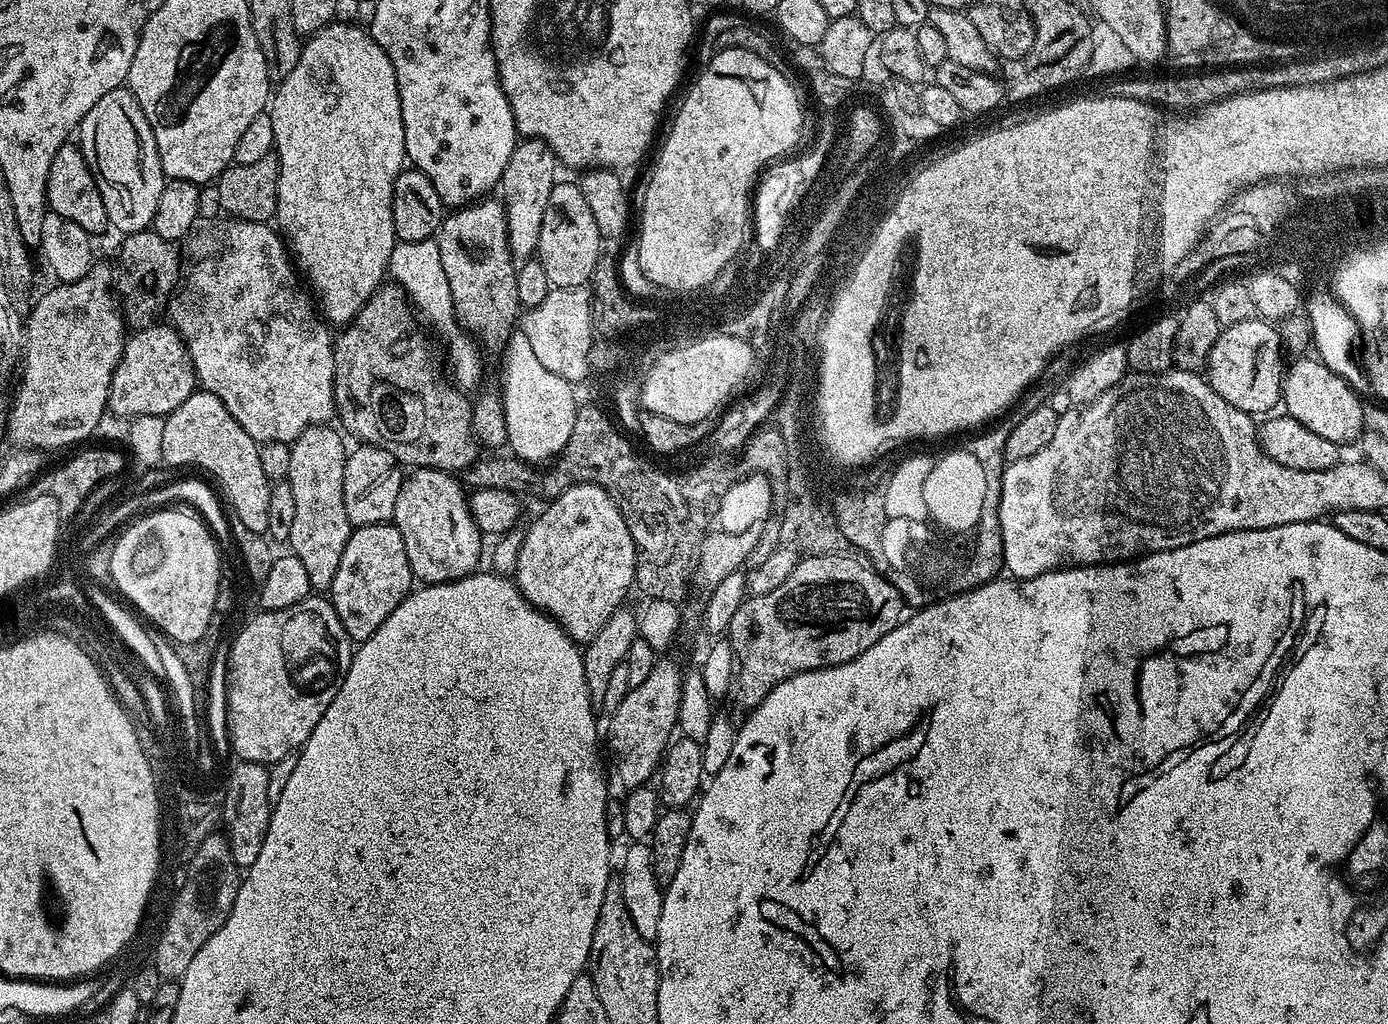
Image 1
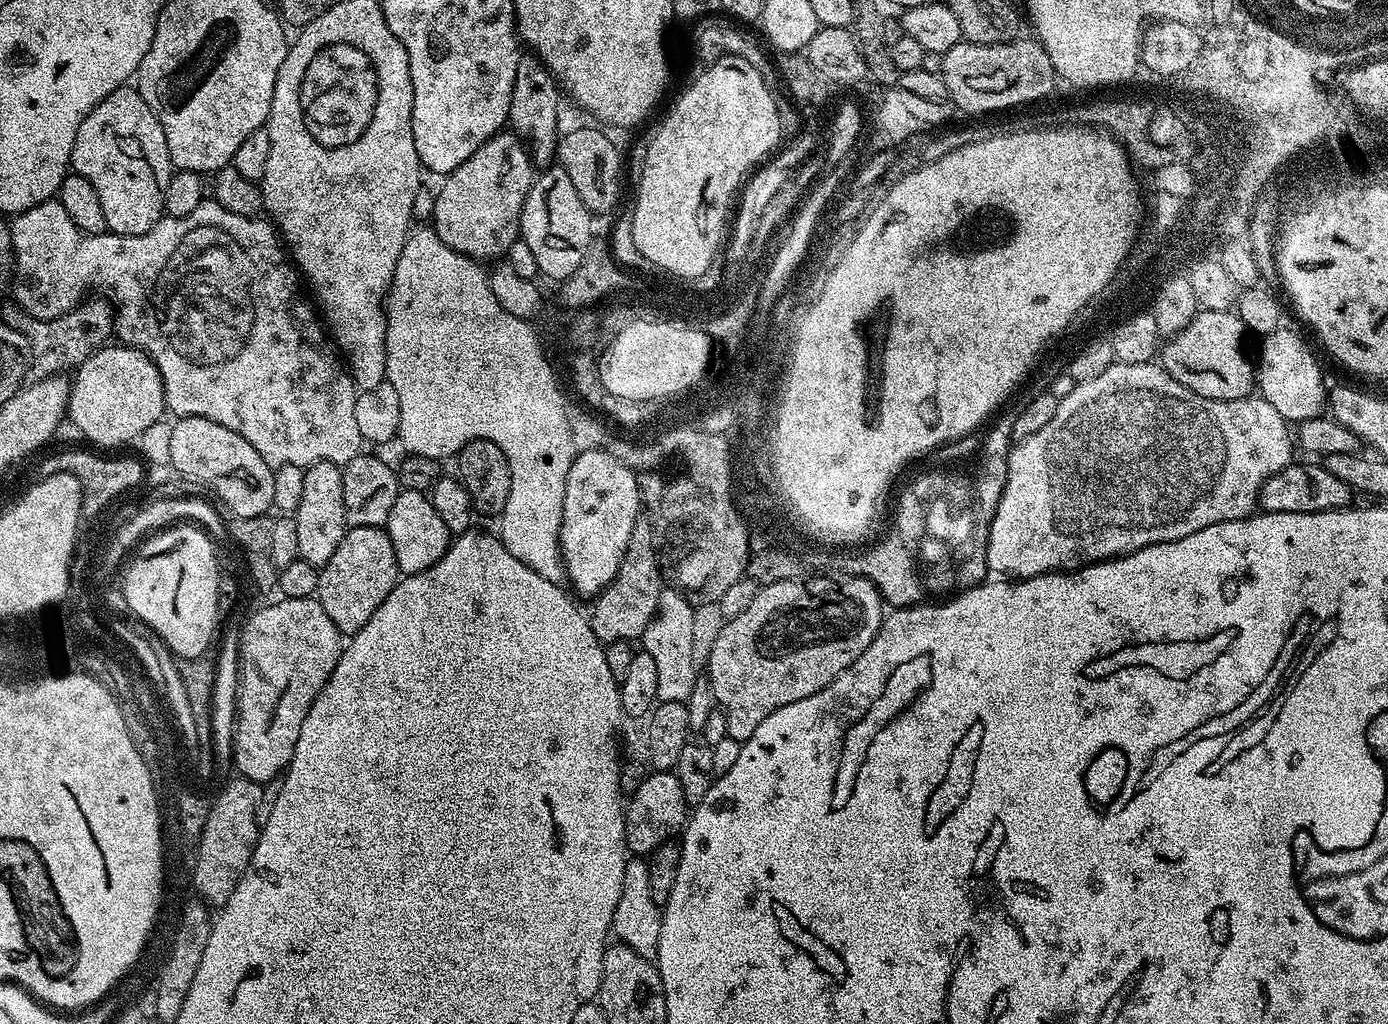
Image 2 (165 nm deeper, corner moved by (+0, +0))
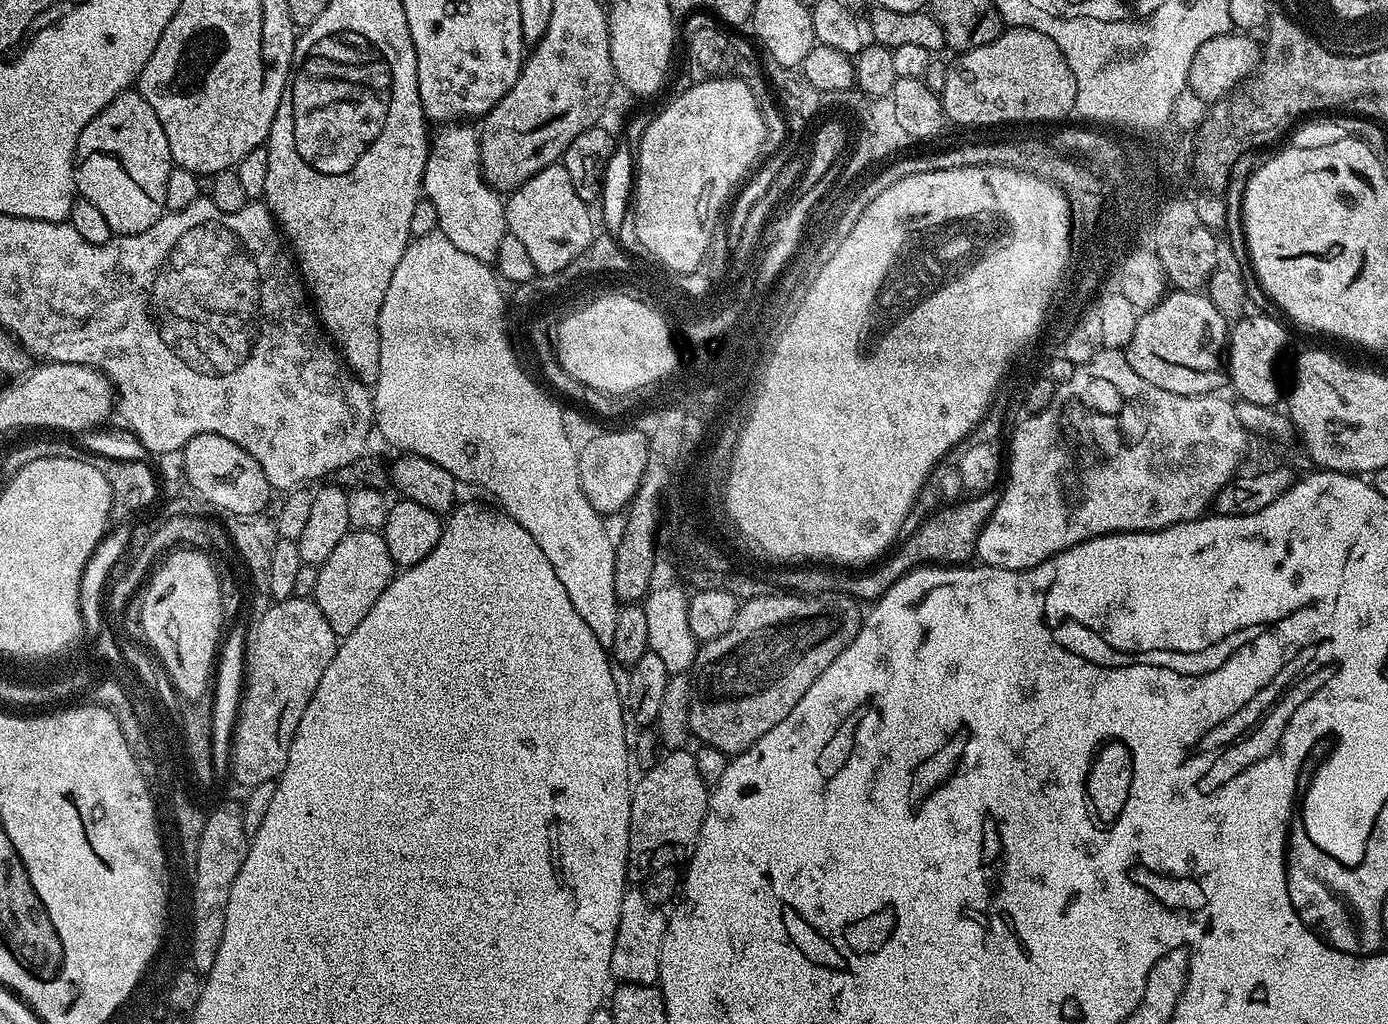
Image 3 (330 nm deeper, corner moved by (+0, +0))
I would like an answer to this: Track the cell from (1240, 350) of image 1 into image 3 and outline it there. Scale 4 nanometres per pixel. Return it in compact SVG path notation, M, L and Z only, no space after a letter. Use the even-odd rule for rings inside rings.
M1172 290L1137 319L1134 338L1128 343L1126 355L1134 374L1146 378L1150 386L1158 386L1158 390L1170 390L1170 394L1207 396L1220 390L1223 384L1225 387L1226 368L1222 363L1222 357L1226 352L1229 335L1229 321L1203 291Z

